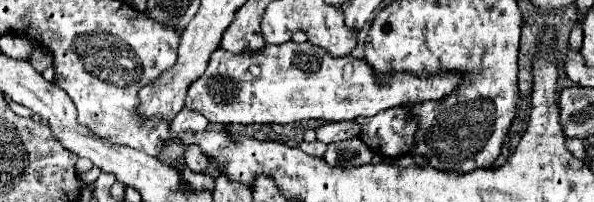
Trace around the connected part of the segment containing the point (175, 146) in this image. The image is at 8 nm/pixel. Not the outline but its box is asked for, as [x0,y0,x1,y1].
[158,136,186,182]

